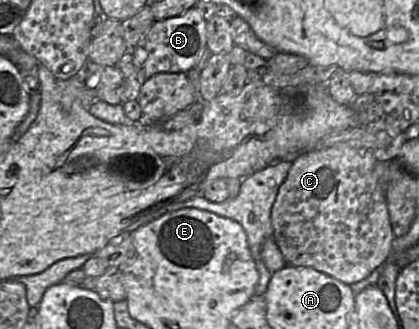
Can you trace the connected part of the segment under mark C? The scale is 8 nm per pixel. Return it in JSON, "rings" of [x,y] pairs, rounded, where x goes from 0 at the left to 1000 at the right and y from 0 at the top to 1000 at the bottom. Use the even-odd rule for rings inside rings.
{"rings":[[[831,444],[742,453],[697,489],[647,638],[652,723],[685,802],[745,812],[835,869],[919,799],[943,717],[919,578],[897,544],[900,495],[885,465]]]}

